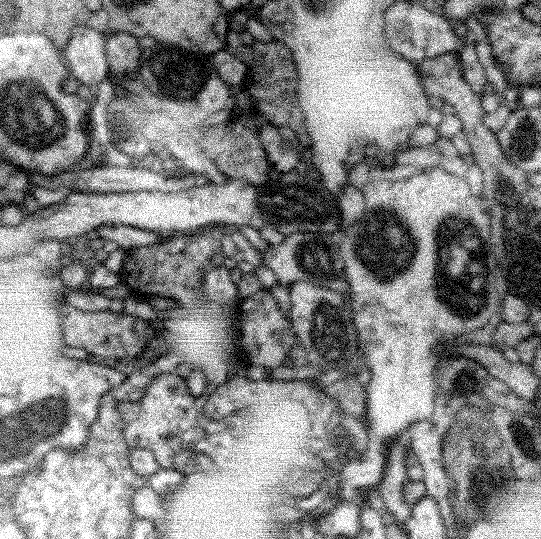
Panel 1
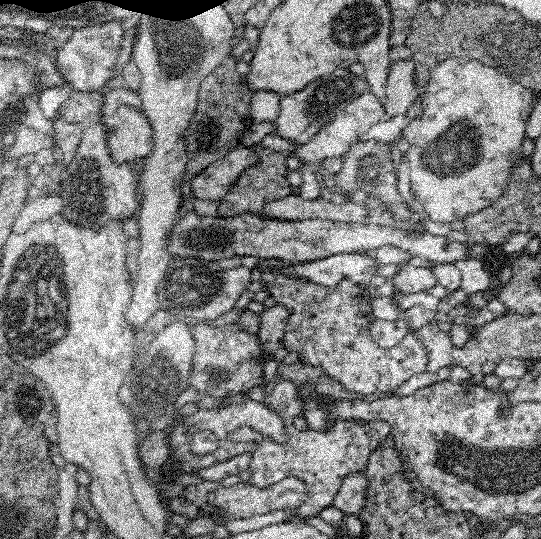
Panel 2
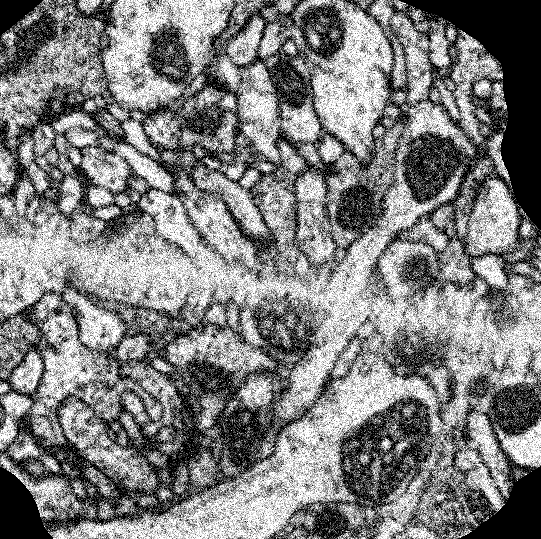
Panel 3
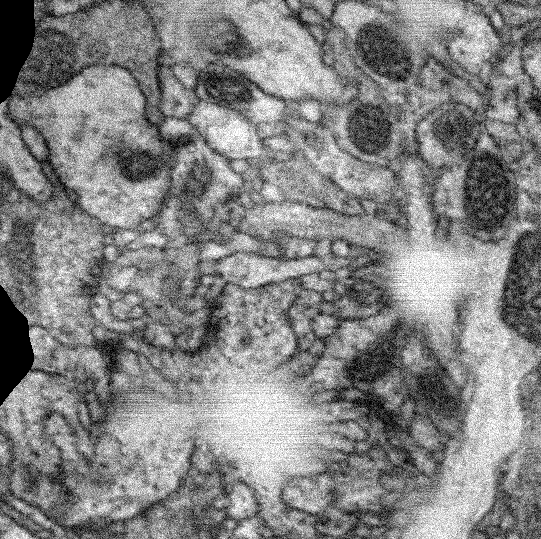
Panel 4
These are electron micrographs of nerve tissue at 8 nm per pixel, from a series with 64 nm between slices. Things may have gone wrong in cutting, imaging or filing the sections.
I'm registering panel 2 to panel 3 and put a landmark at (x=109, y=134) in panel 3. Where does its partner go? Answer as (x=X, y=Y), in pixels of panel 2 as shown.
(x=432, y=252)

